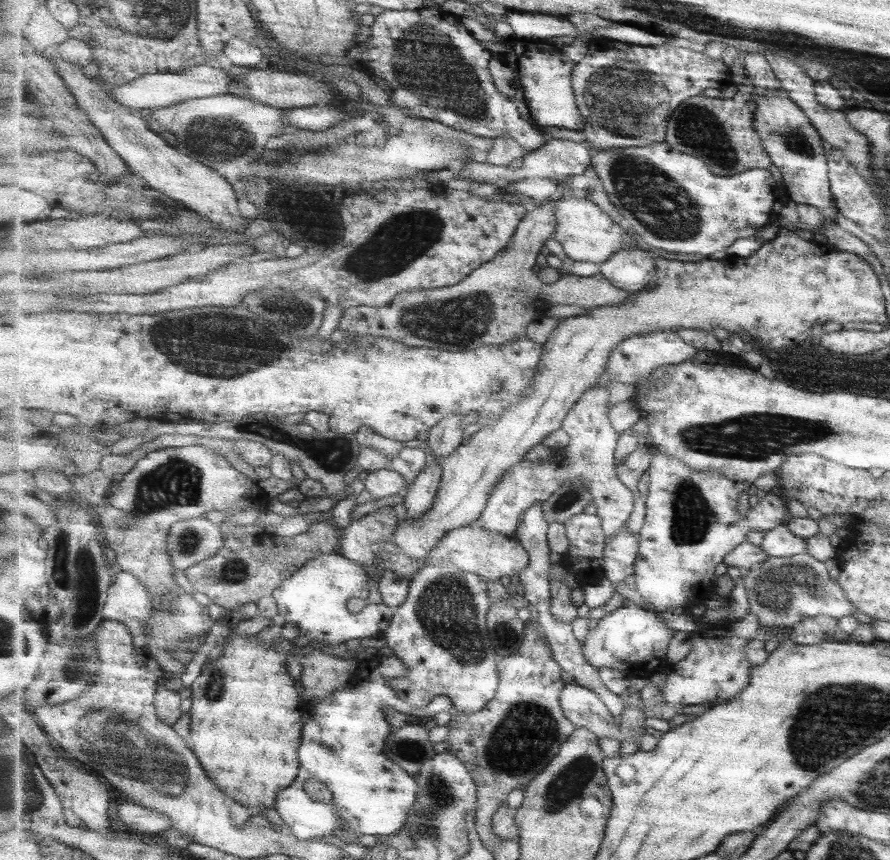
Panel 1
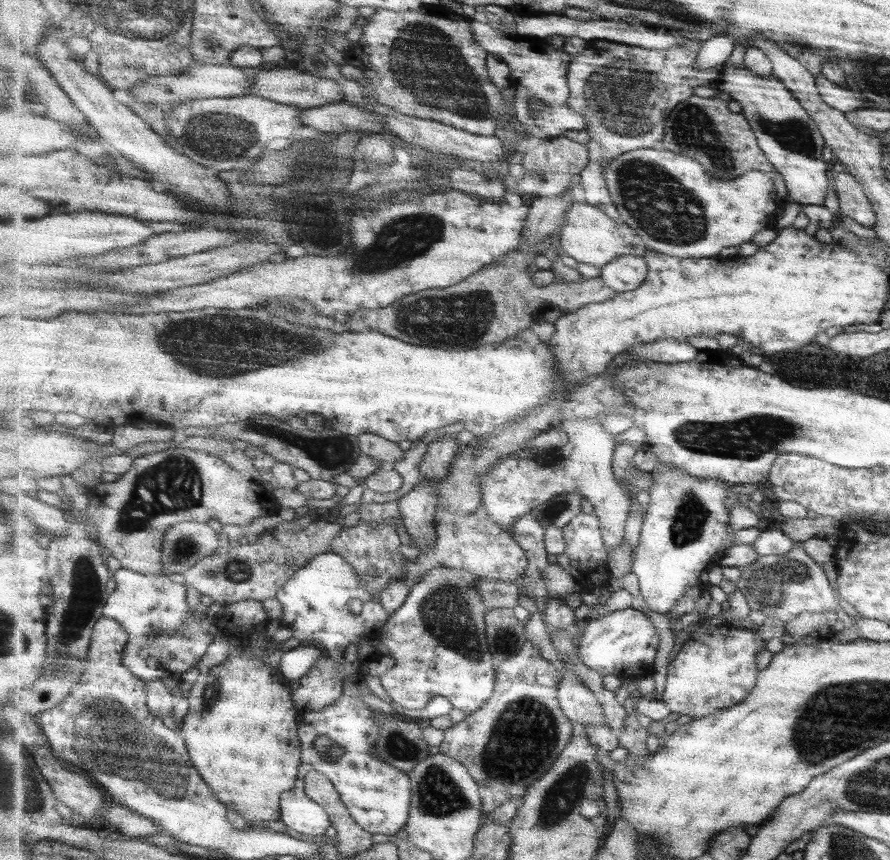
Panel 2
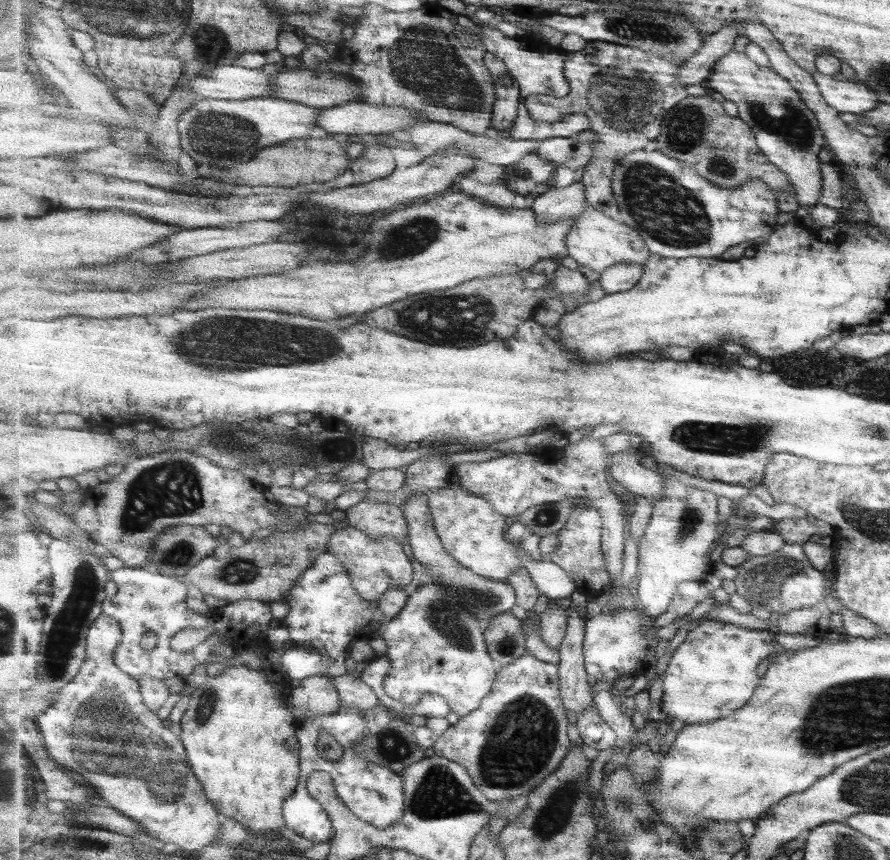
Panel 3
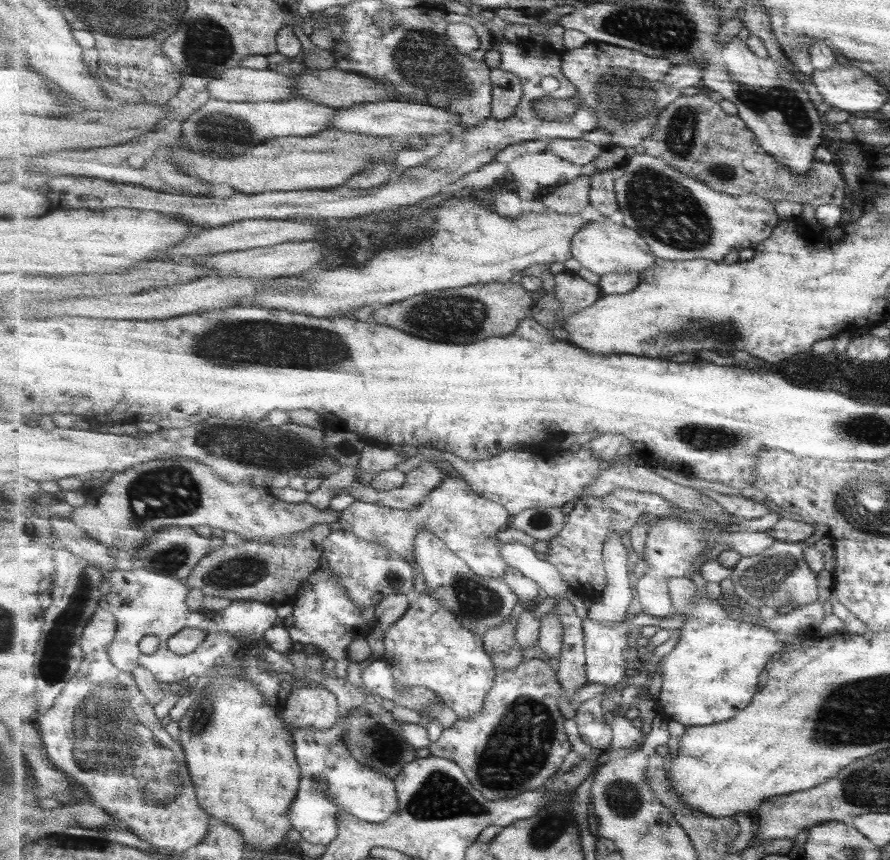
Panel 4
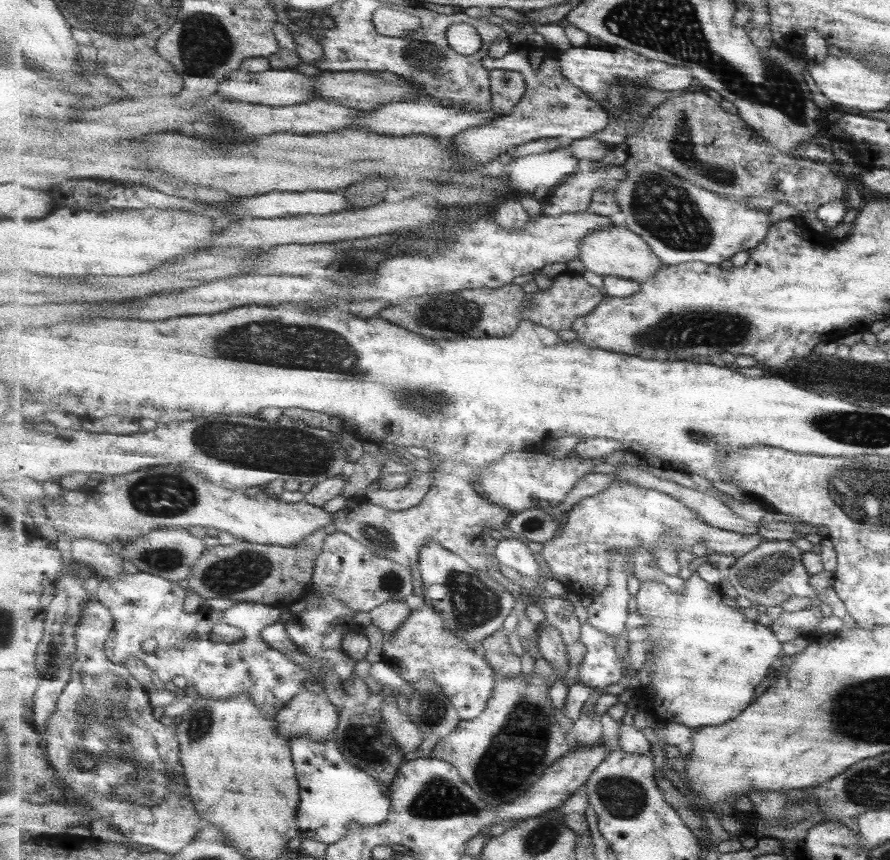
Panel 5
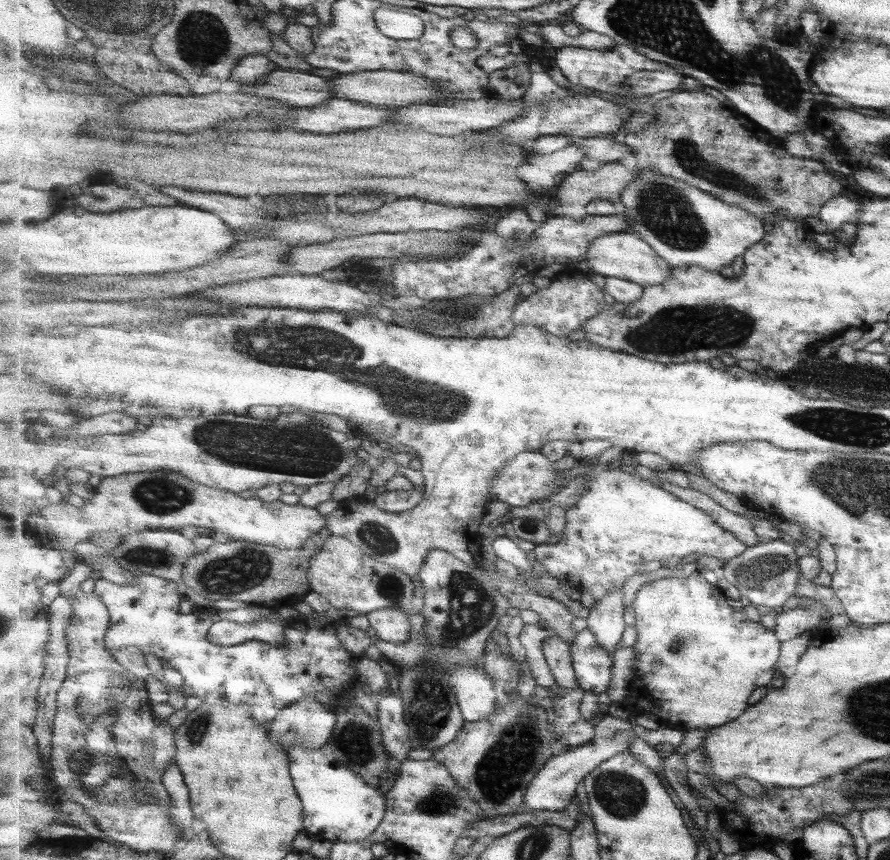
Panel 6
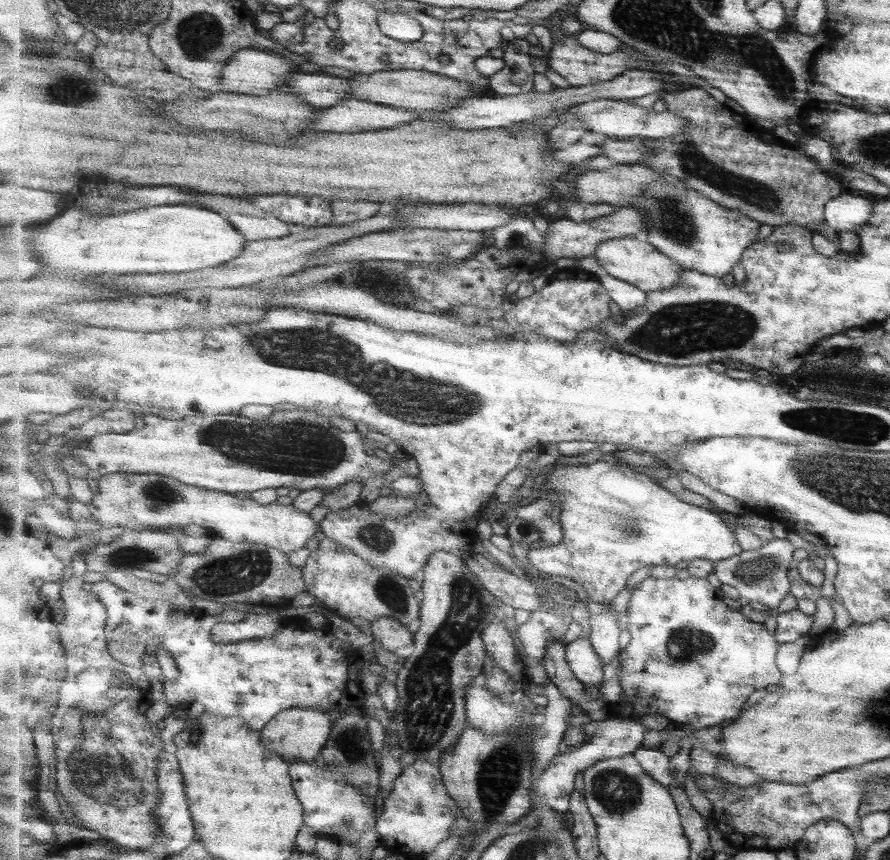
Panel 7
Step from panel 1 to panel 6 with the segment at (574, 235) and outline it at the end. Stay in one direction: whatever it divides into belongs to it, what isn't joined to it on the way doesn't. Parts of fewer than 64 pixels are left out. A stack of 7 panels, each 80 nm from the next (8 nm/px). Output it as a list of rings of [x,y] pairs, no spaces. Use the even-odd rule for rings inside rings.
[[[629,231],[608,234],[592,242],[586,260],[590,272],[635,282],[644,289],[665,283],[674,270],[641,235]]]

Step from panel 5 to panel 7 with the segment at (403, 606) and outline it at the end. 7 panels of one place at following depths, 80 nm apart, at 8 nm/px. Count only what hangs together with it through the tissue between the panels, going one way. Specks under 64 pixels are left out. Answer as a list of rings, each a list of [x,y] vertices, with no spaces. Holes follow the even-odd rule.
[[[390,616],[376,620],[371,628],[374,640],[395,655],[408,653],[414,644],[414,636],[409,629]]]

